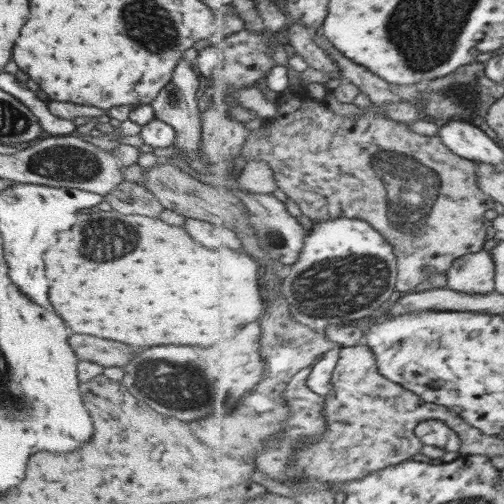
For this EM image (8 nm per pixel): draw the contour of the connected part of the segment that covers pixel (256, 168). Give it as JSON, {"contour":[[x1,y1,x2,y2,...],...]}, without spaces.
{"contour":[[252,160,243,164,240,184,244,190,265,195,276,192,280,187,275,170,264,160]]}

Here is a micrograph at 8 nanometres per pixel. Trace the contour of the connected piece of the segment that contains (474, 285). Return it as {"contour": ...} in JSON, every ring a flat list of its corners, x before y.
{"contour":[[492,251,463,256,447,275,448,287,472,296,488,296,497,290,497,264]]}

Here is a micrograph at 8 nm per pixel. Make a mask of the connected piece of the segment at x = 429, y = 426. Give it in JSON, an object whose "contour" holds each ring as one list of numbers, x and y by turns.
{"contour":[[427,420,426,423,420,423,417,427,417,435,422,438,428,446,439,446,447,452,457,452,462,455,462,439,447,422,443,420]]}

